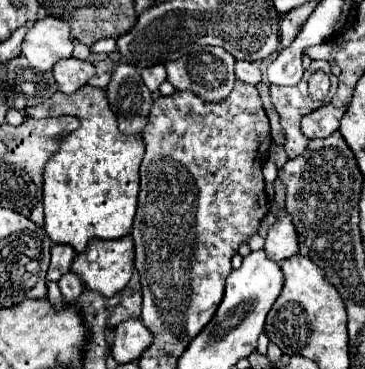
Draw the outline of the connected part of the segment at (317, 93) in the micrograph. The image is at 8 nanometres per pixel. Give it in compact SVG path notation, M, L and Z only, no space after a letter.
M316 71L316 73L312 73L308 87L309 95L313 100L324 99L330 89L330 77L324 71Z

